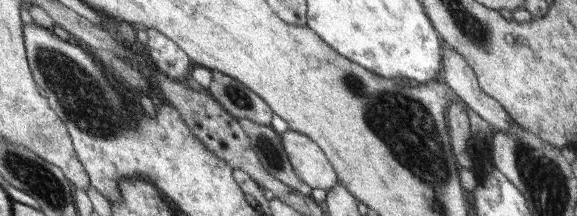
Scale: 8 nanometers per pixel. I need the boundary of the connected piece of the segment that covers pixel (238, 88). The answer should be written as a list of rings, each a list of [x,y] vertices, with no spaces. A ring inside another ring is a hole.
[[[210,70],[211,81],[204,89],[221,108],[234,118],[243,118],[259,125],[269,125],[271,111],[252,90],[235,78]]]

